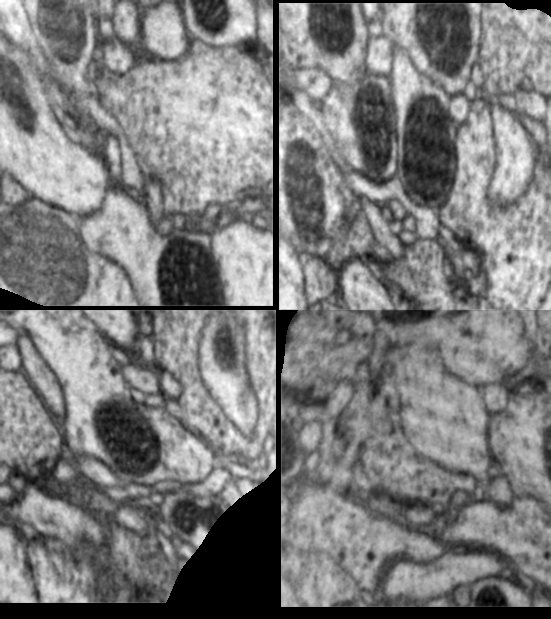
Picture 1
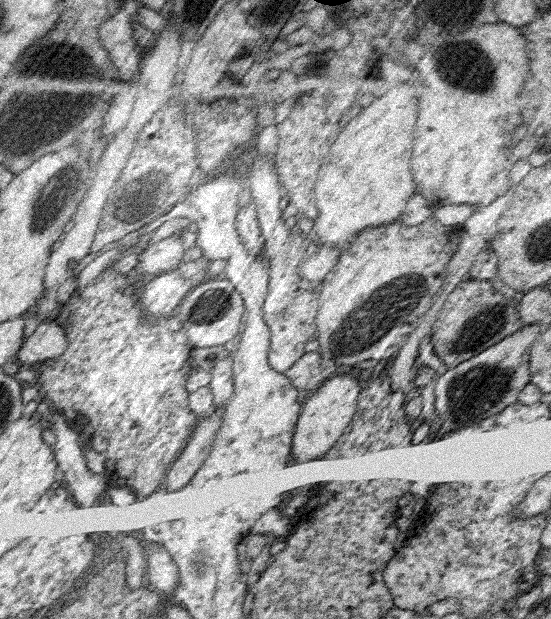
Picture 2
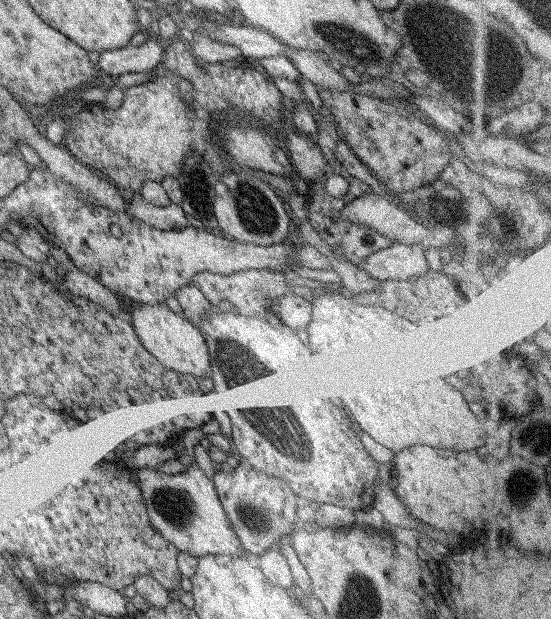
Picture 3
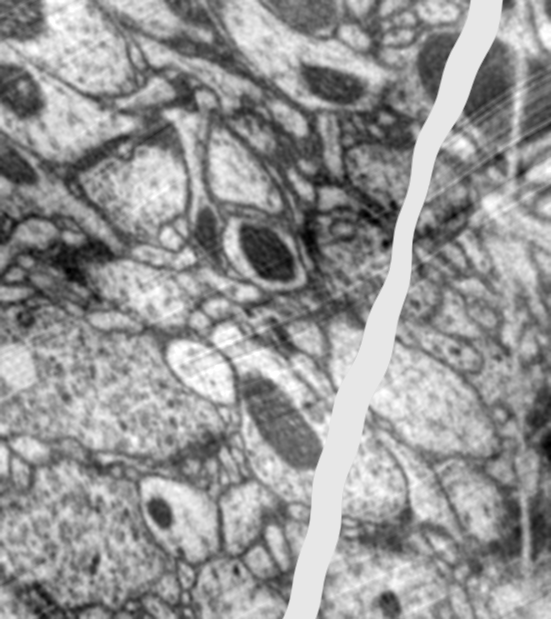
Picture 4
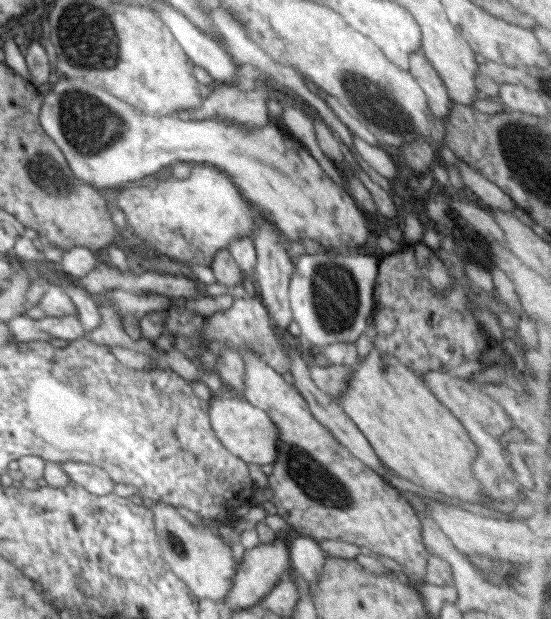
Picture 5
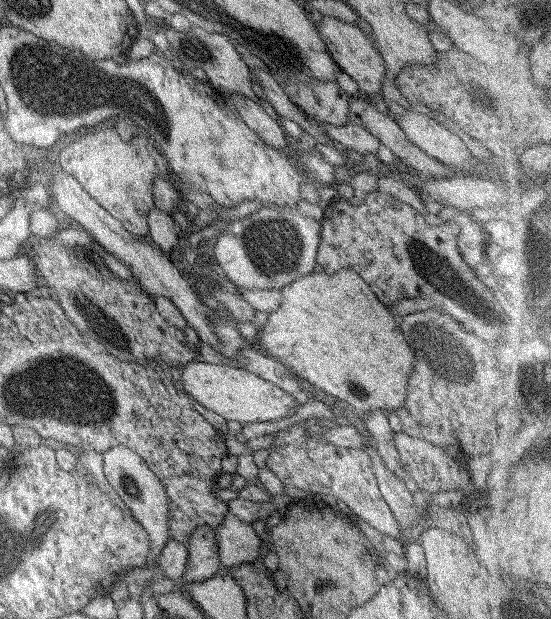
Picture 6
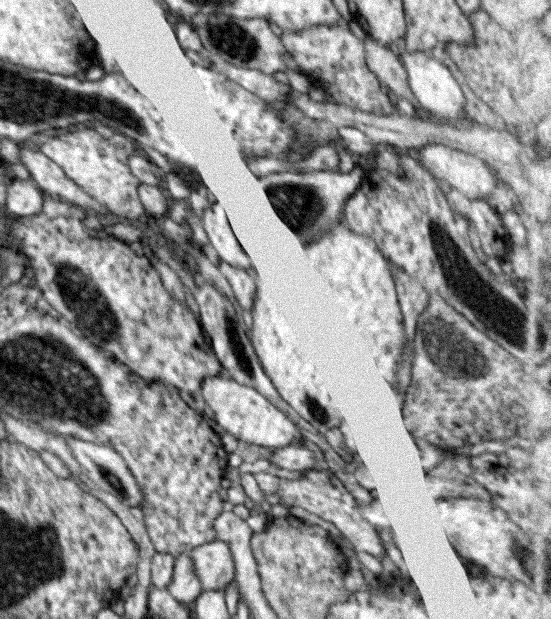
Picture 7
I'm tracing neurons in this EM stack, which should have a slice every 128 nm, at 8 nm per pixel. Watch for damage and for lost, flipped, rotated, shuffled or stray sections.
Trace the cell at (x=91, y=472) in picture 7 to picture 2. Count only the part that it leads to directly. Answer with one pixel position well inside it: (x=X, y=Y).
(x=477, y=388)

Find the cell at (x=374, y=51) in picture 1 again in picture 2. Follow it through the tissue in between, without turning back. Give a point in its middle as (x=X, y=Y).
(x=536, y=305)

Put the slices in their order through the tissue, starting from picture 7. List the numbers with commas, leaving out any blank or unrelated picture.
7, 6, 5, 4, 3, 2, 1

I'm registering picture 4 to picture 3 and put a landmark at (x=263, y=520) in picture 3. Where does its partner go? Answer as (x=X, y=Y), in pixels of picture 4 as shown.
(x=268, y=528)

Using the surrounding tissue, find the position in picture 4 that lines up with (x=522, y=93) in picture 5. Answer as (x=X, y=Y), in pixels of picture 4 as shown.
(x=442, y=5)

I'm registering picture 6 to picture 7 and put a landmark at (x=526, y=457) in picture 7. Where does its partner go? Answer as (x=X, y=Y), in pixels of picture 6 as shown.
(x=495, y=482)

